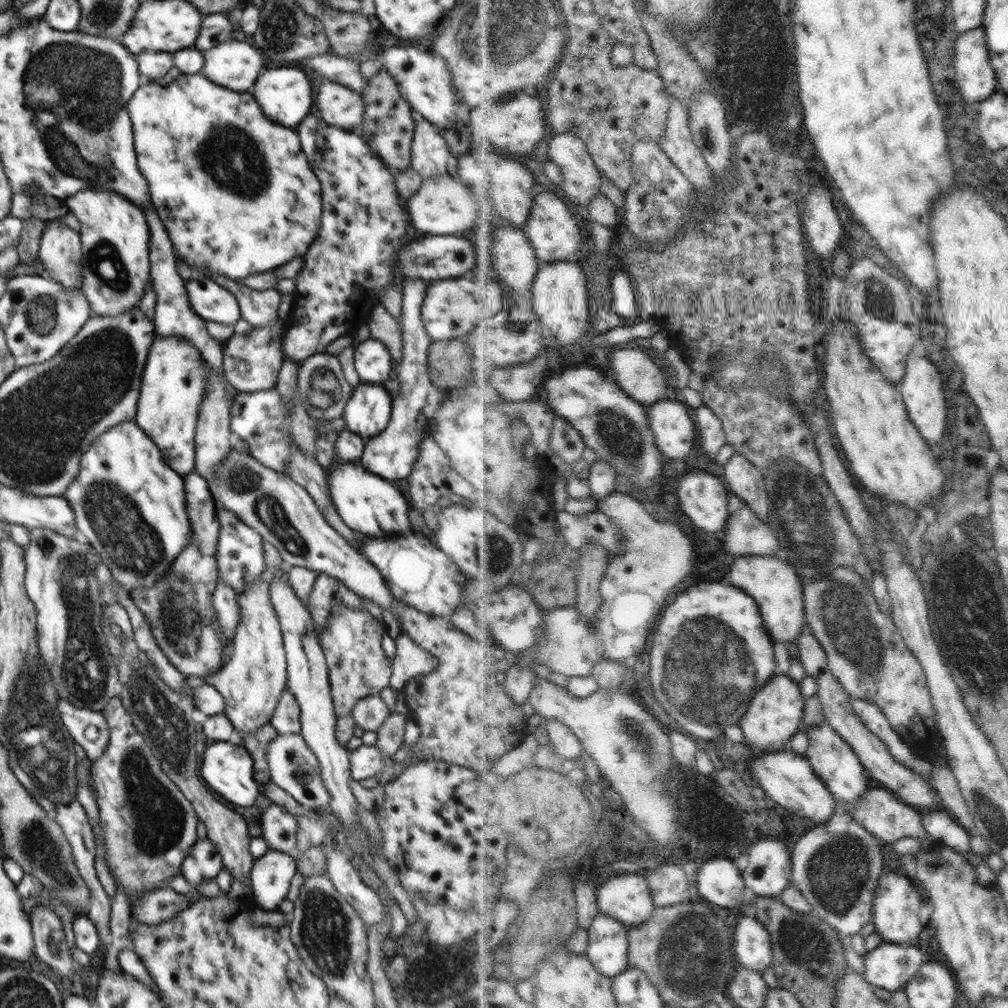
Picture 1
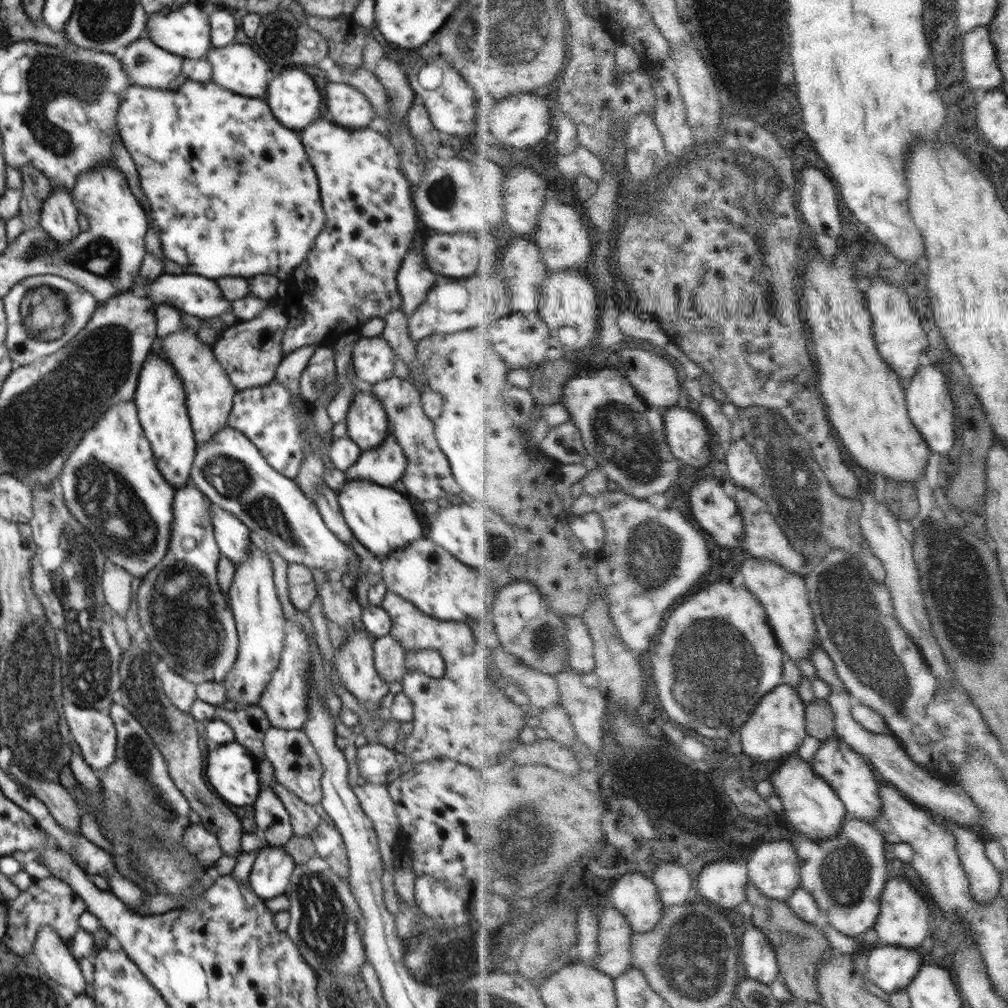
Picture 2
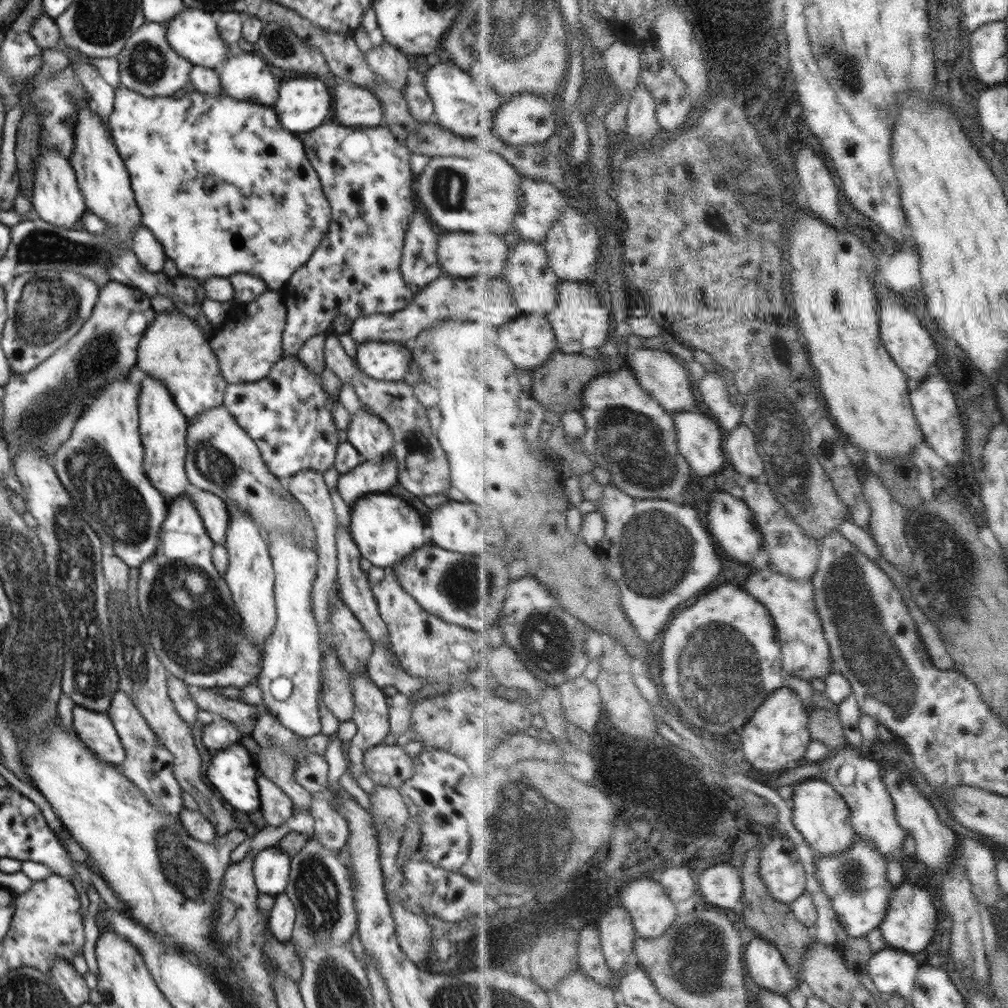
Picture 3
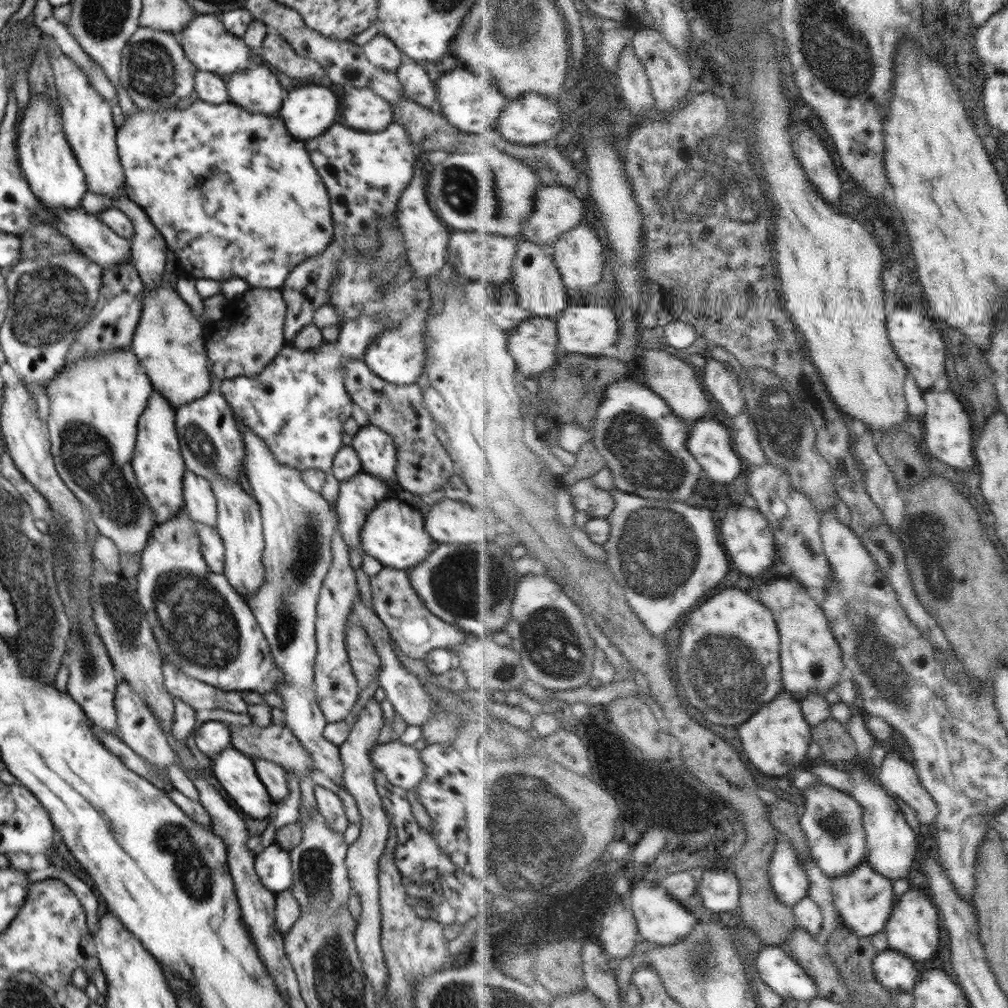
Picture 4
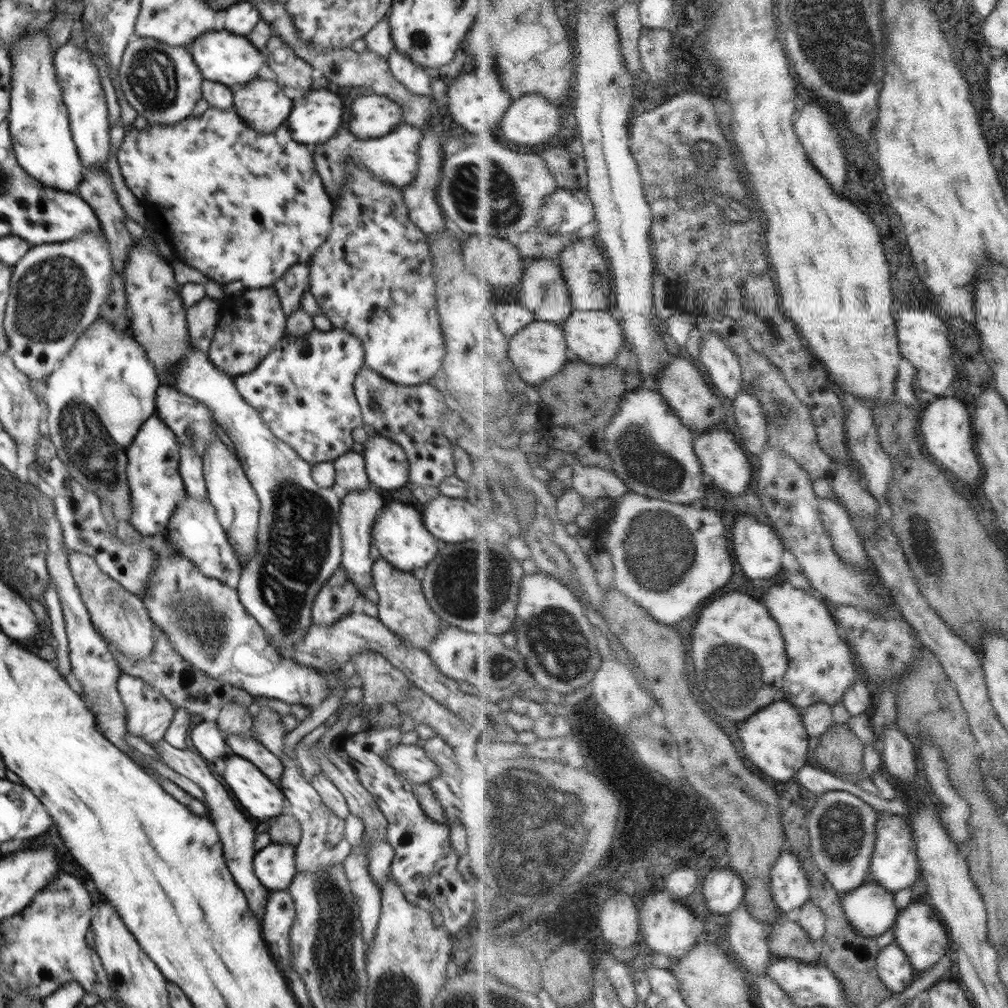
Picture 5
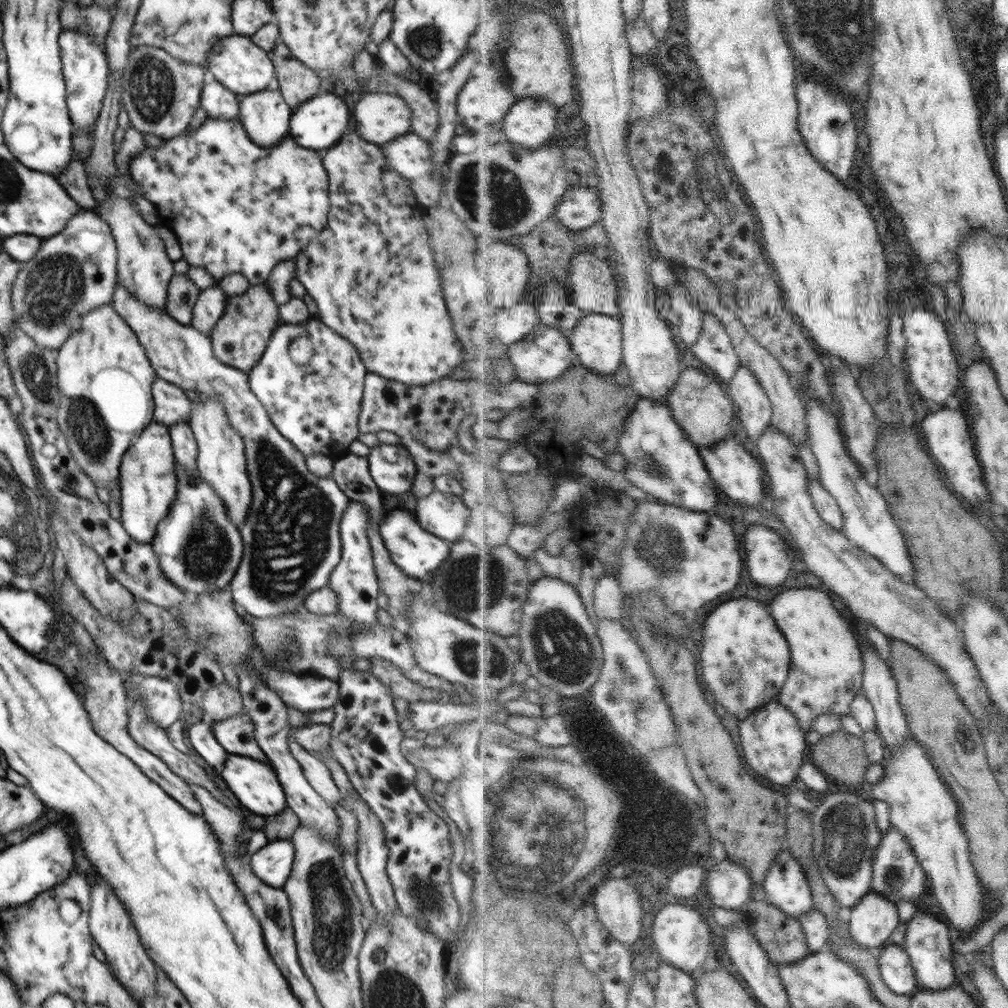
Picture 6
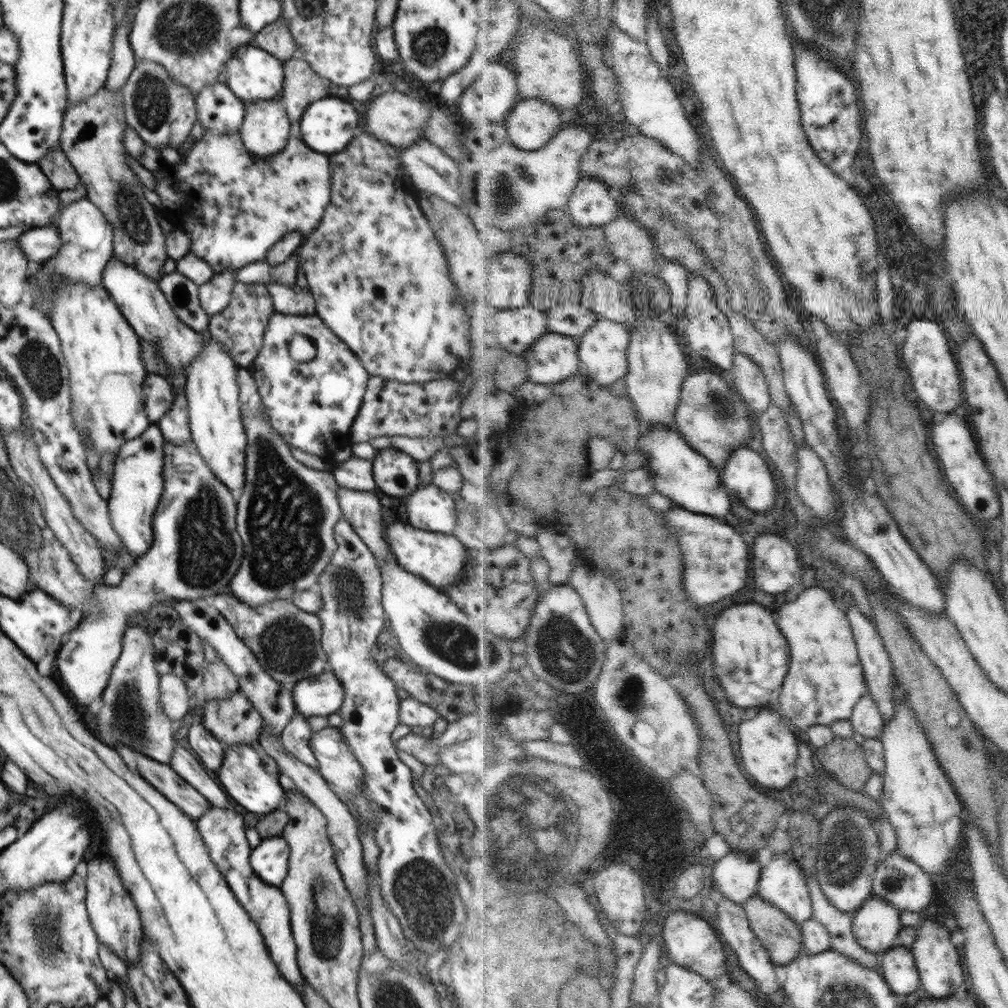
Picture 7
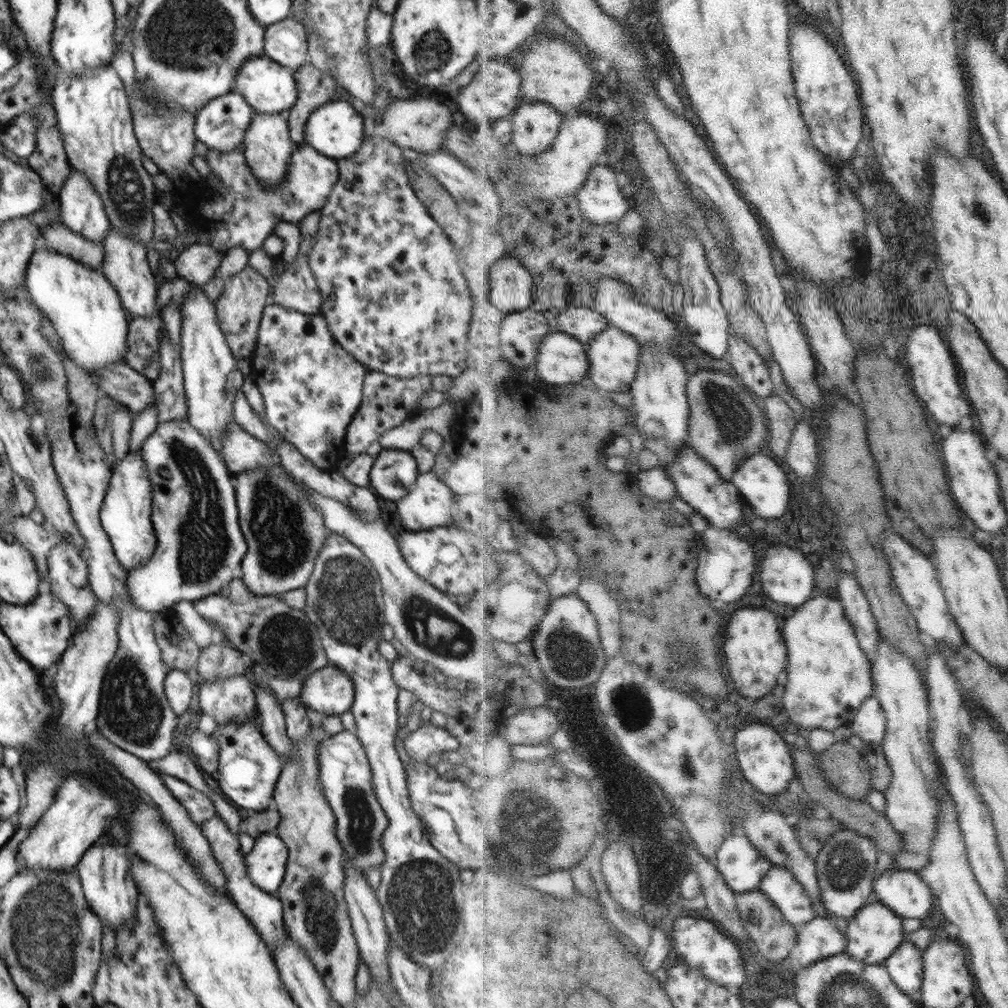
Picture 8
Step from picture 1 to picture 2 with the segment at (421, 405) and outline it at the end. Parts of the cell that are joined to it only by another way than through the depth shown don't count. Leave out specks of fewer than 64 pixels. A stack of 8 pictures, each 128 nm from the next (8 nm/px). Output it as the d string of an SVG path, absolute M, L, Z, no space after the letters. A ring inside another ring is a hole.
M412 244L397 274L398 290L402 297L401 310L406 317L412 316L412 311L424 301L436 277L436 273L427 266L422 250ZM390 429L382 444L361 452L358 461L345 471L345 480L372 481L382 487L391 487L402 479L406 468L407 459Z

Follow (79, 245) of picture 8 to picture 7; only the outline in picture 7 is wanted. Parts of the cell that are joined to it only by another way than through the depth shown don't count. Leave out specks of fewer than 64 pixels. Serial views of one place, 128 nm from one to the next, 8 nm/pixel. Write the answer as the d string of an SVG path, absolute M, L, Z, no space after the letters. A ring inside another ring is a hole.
M54 224L50 227L36 227L20 234L18 245L31 264L40 264L58 255L62 237Z

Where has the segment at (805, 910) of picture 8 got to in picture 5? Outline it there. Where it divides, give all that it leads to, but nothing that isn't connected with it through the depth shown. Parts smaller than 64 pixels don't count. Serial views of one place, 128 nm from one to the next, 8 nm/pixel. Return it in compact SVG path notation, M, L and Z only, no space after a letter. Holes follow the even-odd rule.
M787 849L782 853L773 872L773 888L781 910L792 912L812 898L811 880L800 857Z

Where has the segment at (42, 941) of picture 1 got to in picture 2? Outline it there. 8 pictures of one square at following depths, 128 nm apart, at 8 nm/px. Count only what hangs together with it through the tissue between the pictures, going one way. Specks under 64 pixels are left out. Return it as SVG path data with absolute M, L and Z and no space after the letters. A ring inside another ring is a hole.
M43 927L39 931L33 952L46 969L46 976L70 988L77 996L85 995L87 982L83 978L79 961L52 928Z

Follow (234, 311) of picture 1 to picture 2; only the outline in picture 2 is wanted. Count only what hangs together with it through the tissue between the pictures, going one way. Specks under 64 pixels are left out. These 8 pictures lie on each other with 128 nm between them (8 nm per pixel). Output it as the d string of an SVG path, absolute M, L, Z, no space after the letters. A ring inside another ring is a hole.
M163 272L156 279L146 279L142 277L140 273L136 273L136 279L134 279L134 291L143 294L146 297L152 299L156 306L162 304L162 302L168 302L172 306L192 314L196 315L200 319L205 318L220 318L220 313L226 313L226 311L232 310L231 301L226 300L218 288L215 279L209 279L205 276L197 274L182 273L180 275L173 275Z

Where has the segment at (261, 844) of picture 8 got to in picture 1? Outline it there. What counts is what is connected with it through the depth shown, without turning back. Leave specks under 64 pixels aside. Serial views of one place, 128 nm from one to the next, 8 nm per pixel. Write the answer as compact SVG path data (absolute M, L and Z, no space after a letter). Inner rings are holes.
M268 849L252 865L252 897L259 909L274 911L286 899L292 877L297 874L294 854Z

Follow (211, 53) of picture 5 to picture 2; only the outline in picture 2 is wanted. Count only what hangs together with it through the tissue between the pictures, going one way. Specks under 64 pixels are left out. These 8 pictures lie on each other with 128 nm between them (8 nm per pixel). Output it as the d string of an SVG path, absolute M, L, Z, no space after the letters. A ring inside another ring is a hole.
M187 2L182 6L174 5L160 13L148 16L146 32L149 38L160 48L183 58L205 58L213 50L210 31L210 9L202 8L194 2Z

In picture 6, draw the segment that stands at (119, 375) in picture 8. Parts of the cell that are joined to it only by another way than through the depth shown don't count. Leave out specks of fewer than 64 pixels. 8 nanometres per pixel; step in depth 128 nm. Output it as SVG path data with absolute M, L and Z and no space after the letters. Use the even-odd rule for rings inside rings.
M157 377L152 385L152 394L156 422L170 426L178 421L192 419L192 396L180 387Z

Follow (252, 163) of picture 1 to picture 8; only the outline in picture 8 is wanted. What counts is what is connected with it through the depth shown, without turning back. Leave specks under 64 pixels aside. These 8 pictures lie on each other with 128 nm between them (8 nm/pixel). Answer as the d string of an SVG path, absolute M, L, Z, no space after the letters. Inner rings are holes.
M308 143L295 146L286 168L284 182L274 190L264 188L258 182L250 166L246 164L245 155L240 148L228 154L208 148L204 159L214 175L214 180L218 181L220 190L210 189L205 185L196 186L193 190L205 189L209 198L220 195L228 204L229 212L224 223L208 232L212 238L210 242L206 242L221 255L227 254L236 245L242 245L249 254L262 248L264 241L274 234L274 227L278 222L283 220L296 224L301 222L307 214L321 210L339 179L336 160L319 153Z

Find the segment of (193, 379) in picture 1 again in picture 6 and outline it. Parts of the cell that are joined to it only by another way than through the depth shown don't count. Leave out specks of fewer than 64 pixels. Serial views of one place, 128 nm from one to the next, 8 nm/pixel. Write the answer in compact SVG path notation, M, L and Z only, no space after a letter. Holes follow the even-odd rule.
M153 420L140 436L132 439L119 467L118 484L122 495L120 523L130 539L140 544L153 541L158 522L168 515L170 504L176 497L177 481L174 473L176 461L168 429L168 426Z

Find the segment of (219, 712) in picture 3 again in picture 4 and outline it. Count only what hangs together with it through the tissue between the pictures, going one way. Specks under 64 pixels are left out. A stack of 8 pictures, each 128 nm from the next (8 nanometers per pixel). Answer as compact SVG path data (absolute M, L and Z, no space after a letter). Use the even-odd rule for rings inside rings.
M163 658L162 674L164 686L171 696L186 702L195 711L208 708L208 710L229 710L236 714L248 712L248 704L242 699L241 692L225 691L190 677L166 658Z

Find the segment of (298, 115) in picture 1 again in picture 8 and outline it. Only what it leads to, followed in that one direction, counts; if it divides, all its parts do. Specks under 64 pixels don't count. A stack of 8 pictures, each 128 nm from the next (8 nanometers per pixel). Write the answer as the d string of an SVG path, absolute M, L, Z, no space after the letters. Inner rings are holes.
M331 101L320 106L311 116L305 126L306 142L314 147L319 153L328 158L342 160L350 158L354 152L360 150L364 142L364 120L347 101Z

